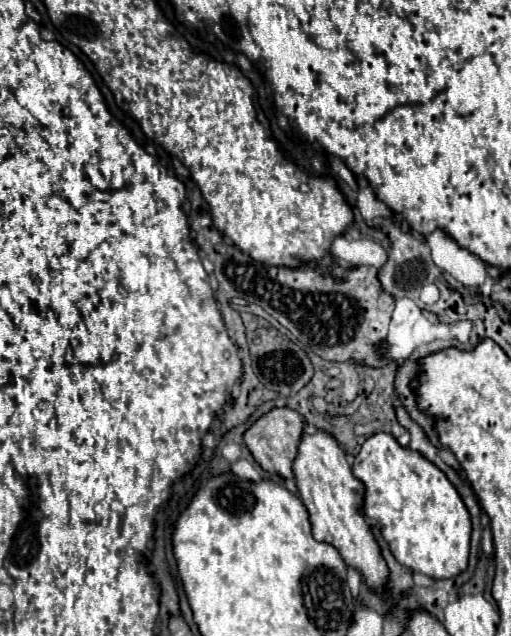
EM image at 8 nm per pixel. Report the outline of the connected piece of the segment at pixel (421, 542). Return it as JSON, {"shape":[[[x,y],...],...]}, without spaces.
{"shape":[[[379,432],[355,456],[353,474],[365,484],[363,514],[377,520],[399,564],[435,580],[467,570],[471,518],[461,496],[435,464],[415,450],[401,448],[391,434]]]}

